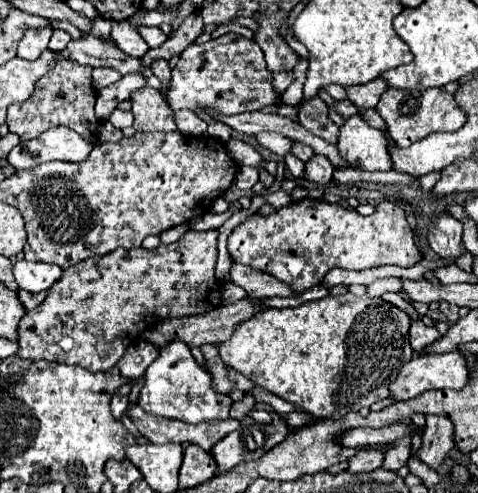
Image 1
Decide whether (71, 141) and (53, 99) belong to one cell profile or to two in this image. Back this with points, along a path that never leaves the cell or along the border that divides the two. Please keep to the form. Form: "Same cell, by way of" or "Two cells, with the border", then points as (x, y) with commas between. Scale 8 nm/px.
Two cells, with the border (21, 142), (36, 139), (36, 137), (39, 137), (44, 131), (51, 129), (53, 126), (71, 127), (84, 139), (91, 142), (96, 141)

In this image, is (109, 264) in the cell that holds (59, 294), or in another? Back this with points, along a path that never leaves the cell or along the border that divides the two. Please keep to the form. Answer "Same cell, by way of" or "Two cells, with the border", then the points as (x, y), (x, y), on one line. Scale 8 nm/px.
Same cell, by way of (56, 300), (92, 304), (114, 268)

